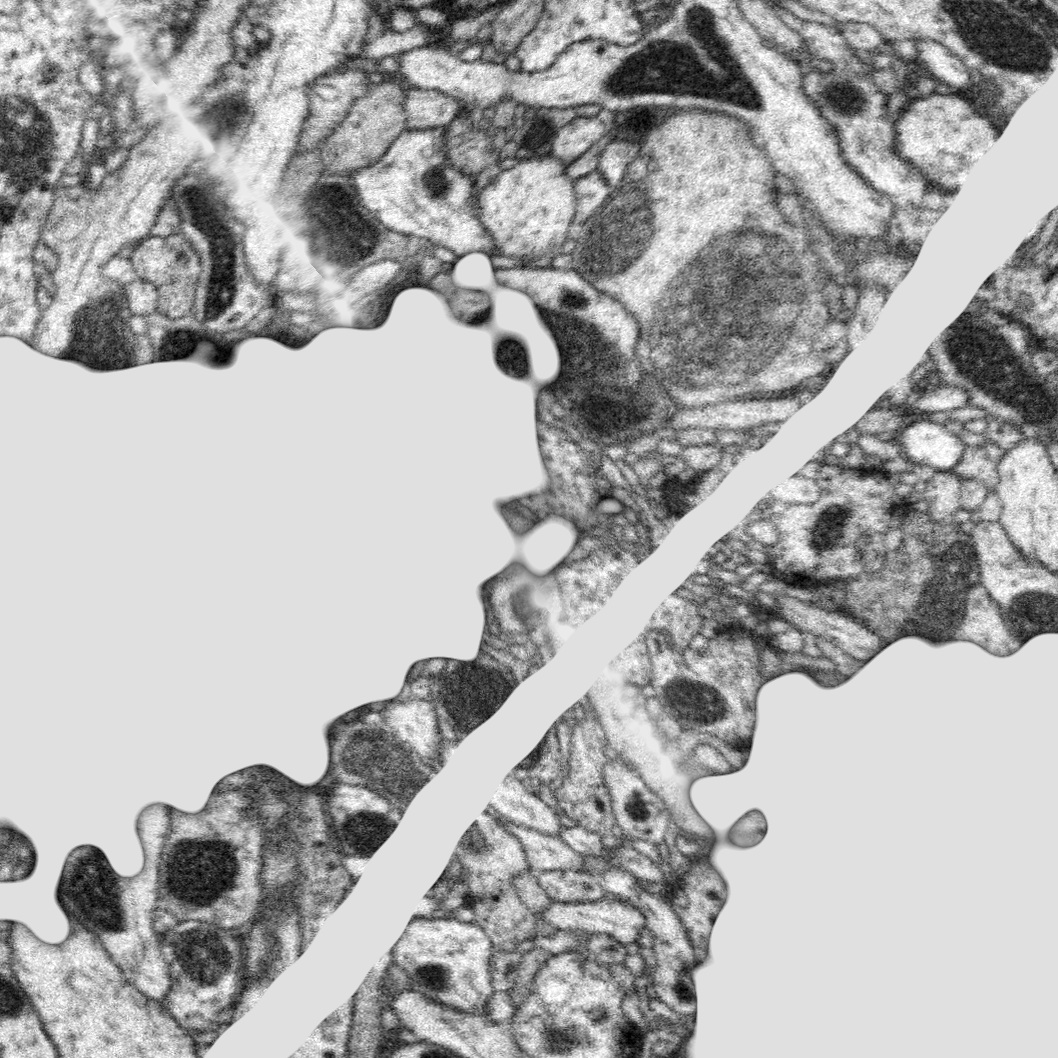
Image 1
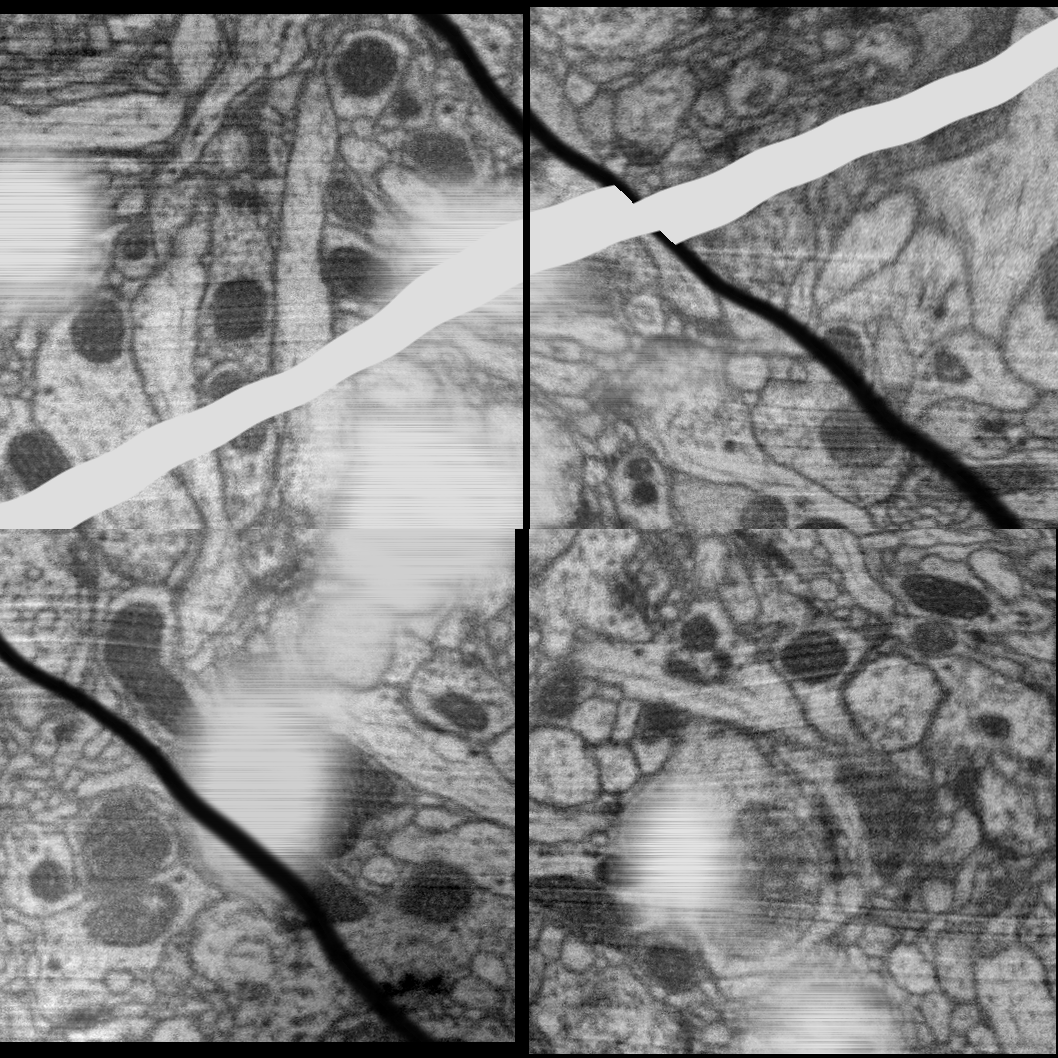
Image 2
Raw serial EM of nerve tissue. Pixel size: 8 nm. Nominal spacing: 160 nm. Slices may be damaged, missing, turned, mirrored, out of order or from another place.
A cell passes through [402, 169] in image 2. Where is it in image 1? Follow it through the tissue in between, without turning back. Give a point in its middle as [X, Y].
[509, 798]

